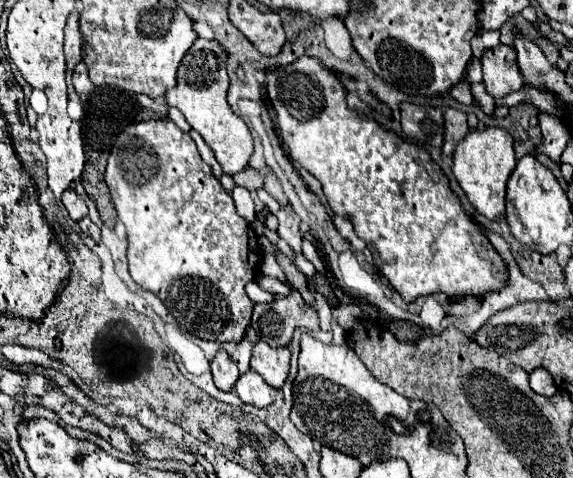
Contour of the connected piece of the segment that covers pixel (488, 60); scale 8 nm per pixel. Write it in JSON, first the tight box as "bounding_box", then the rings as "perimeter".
{"bounding_box":[482,45,522,99],"perimeter":[[[498,45],[486,49],[482,55],[484,87],[494,99],[500,99],[512,91],[522,89],[522,77],[516,65],[516,51],[510,45]]]}

